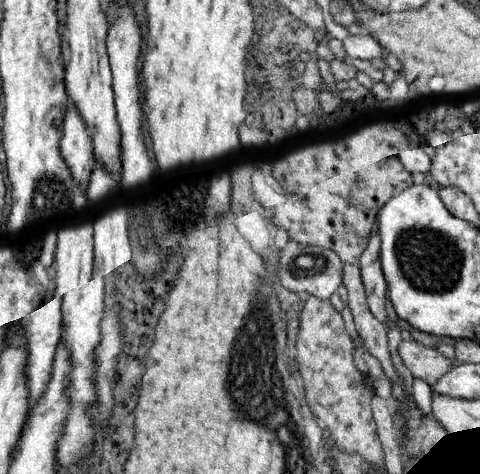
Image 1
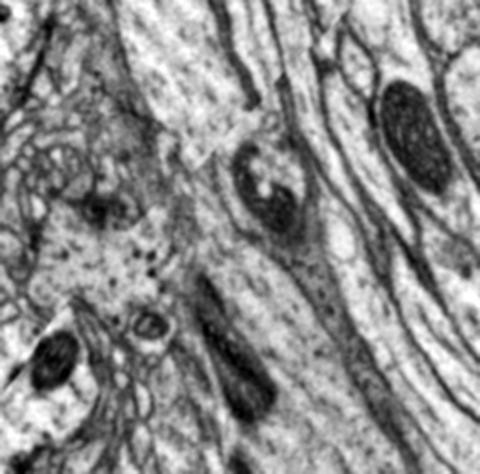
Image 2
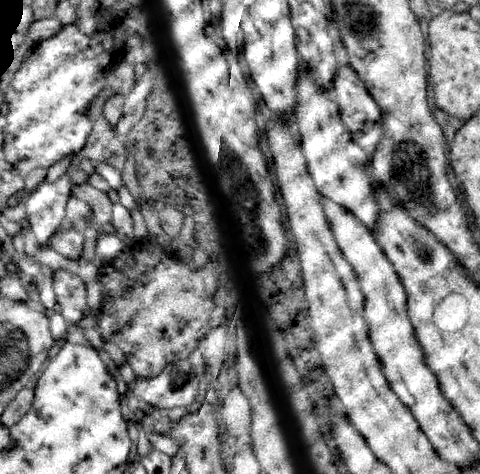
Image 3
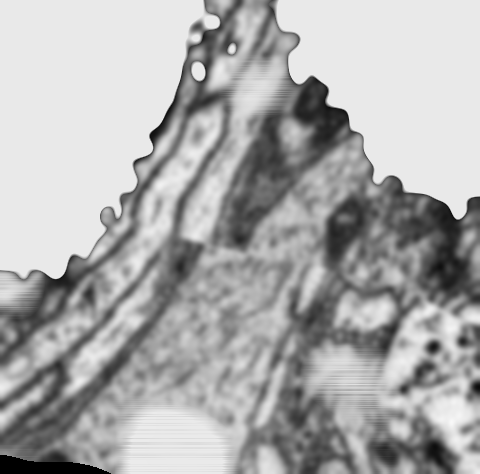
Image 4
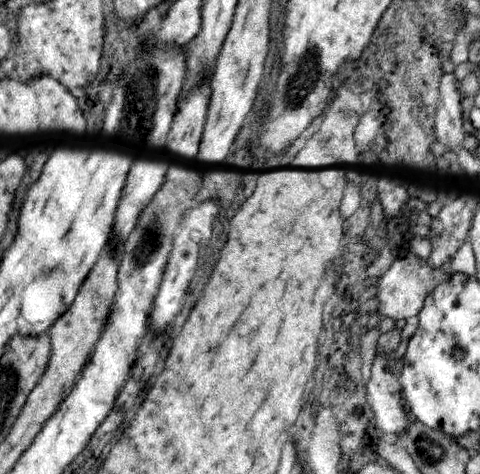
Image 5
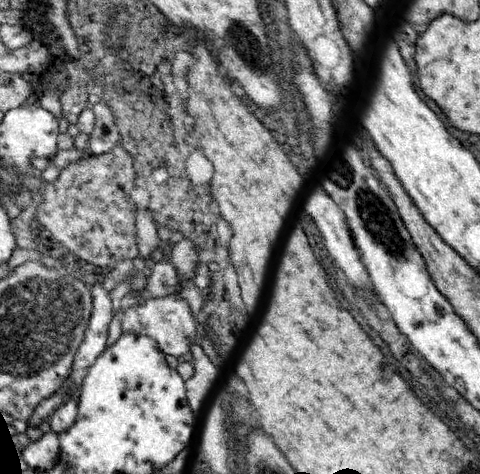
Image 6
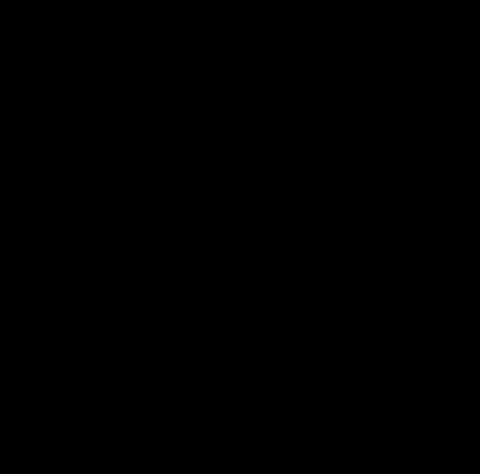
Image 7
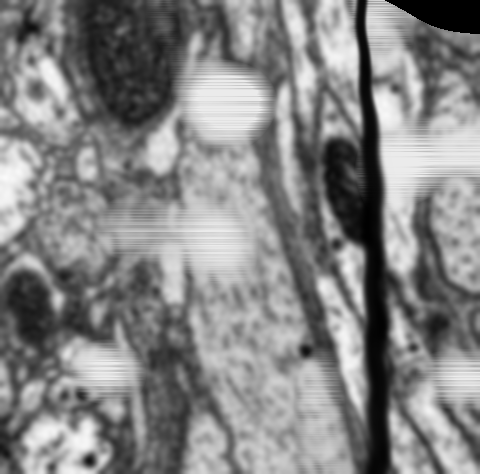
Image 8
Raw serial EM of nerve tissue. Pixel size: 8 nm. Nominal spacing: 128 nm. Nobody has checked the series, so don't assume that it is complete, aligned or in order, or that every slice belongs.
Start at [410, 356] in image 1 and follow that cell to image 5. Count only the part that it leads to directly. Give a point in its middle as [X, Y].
[443, 462]

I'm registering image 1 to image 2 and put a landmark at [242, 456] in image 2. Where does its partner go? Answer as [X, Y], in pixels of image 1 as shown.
[285, 427]

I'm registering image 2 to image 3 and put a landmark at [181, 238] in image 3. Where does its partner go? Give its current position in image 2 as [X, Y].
[115, 212]

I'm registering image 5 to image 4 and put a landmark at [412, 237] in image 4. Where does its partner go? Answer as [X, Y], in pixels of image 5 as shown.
[390, 203]

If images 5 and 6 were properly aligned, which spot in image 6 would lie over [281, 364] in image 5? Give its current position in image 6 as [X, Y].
[266, 359]

